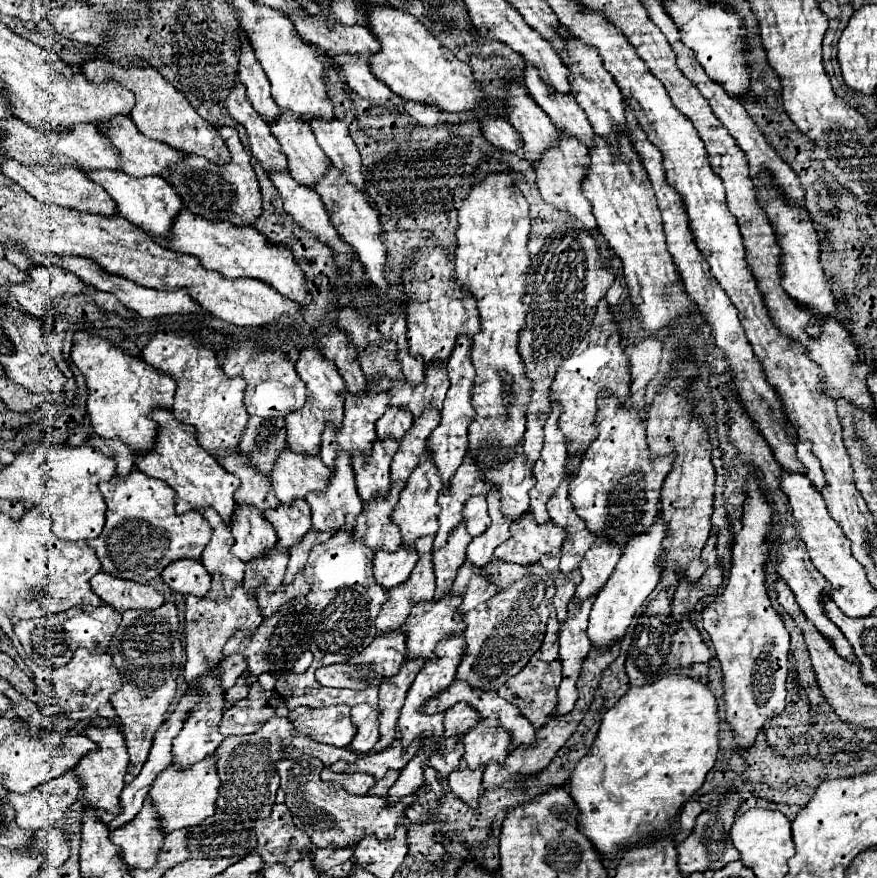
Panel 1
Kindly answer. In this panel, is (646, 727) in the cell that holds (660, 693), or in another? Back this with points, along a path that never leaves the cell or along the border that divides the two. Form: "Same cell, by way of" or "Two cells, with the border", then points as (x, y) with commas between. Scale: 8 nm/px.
Same cell, by way of (648, 726)

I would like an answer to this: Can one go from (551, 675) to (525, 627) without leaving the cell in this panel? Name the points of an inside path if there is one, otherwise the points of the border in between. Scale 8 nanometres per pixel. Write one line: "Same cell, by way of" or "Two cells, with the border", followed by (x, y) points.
Two cells, with the border (496, 691), (527, 665), (531, 657), (541, 648), (543, 641)

